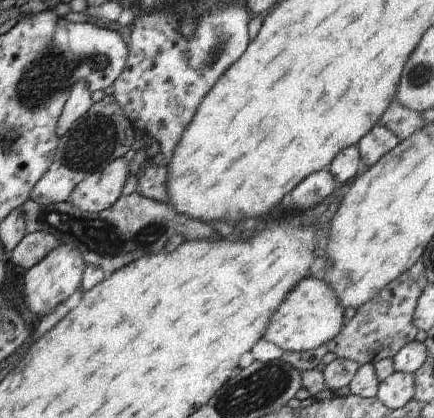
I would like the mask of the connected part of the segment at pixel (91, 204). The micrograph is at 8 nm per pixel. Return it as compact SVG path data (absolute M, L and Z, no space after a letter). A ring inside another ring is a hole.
M116 158L104 170L90 174L77 184L67 202L88 213L102 212L122 196L122 188L128 176L129 166L126 159Z

